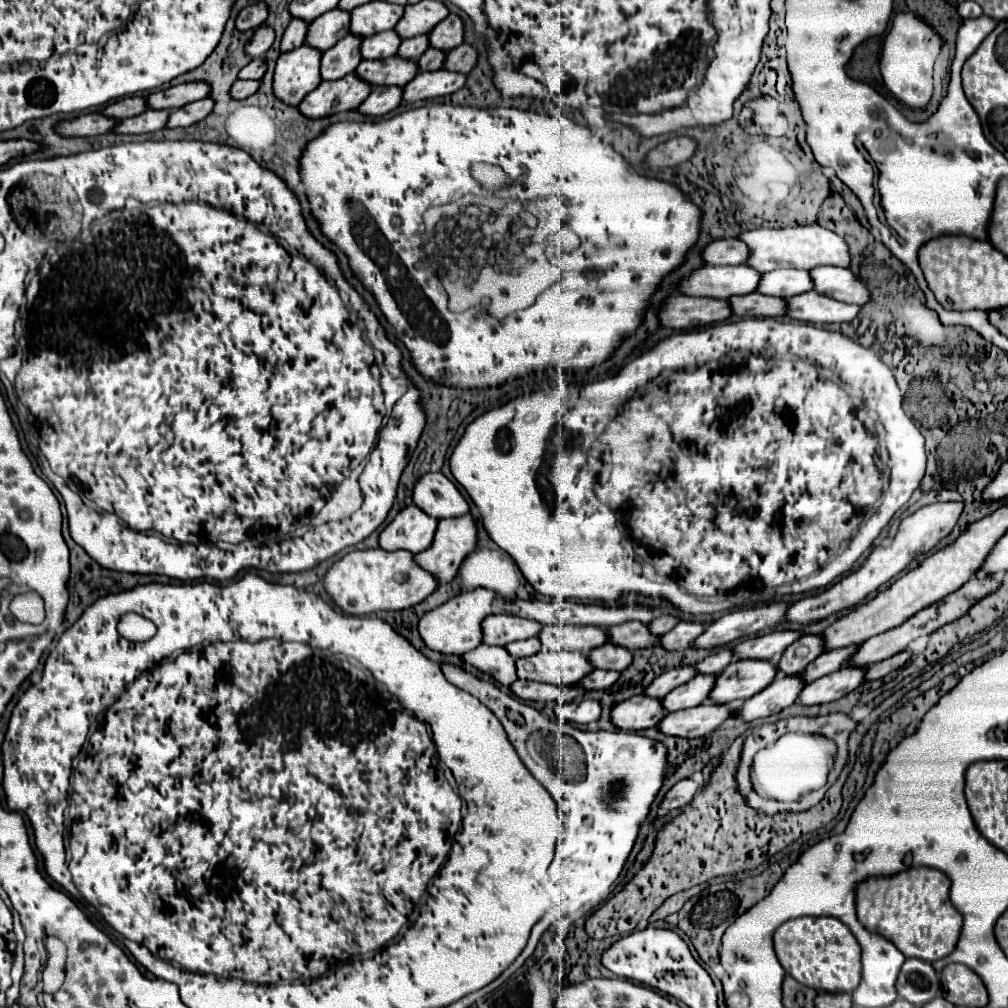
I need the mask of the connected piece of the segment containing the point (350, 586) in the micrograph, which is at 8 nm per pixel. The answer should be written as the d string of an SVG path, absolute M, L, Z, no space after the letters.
M374 548L354 550L346 554L342 560L334 562L324 576L324 590L334 600L334 604L342 608L346 614L364 616L372 612L412 608L436 590L436 580L432 580L432 576L414 562L410 552L386 552Z

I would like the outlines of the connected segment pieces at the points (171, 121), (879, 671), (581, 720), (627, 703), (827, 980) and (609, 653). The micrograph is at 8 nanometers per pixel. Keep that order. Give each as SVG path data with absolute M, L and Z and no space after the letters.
M202 98L198 102L192 104L184 104L182 108L176 108L170 112L166 128L184 128L184 126L192 126L196 122L200 122L202 118L206 118L212 112L214 102L210 98Z
M900 652L900 654L892 656L892 658L886 658L886 660L878 662L878 664L872 664L872 666L866 668L866 676L864 676L864 680L866 680L866 682L868 682L868 680L878 680L878 678L890 674L892 670L900 668L908 658L910 658L908 652Z
M572 700L568 704L556 704L554 710L566 724L590 724L600 718L600 702L596 700Z
M640 694L640 696L632 696L632 698L616 704L614 710L610 712L610 720L618 730L640 732L646 728L654 728L662 720L664 714L666 712L664 712L660 700L652 700L644 694Z
M804 916L788 920L774 932L774 950L782 968L808 988L852 992L860 984L860 946L854 934L838 918Z
M607 642L604 646L592 650L590 656L588 656L588 660L590 660L590 664L594 664L594 668L622 672L632 662L632 652L628 652L626 648L614 646L614 644Z

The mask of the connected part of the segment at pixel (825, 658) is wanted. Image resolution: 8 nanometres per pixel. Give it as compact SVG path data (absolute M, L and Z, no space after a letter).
M848 646L848 648L840 648L840 650L832 650L826 654L820 654L816 660L812 660L802 672L800 676L804 676L804 684L810 684L830 672L840 670L840 666L856 652L856 646Z

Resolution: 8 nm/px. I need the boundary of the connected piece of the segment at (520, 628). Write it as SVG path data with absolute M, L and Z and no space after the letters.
M494 614L484 618L484 640L482 644L488 646L504 646L508 642L526 640L540 632L542 624L528 618L508 616L508 614Z

